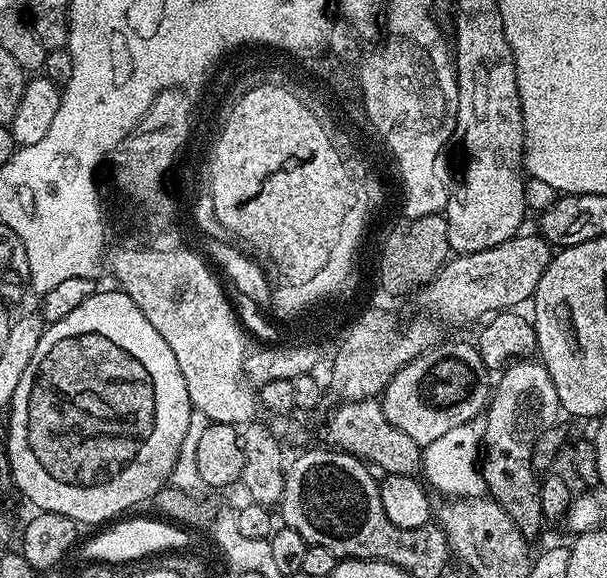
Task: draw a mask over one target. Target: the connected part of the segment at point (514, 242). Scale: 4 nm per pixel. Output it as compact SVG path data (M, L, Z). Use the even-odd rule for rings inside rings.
M520 233L501 245L477 253L456 254L431 280L418 288L419 303L427 310L424 312L449 323L482 320L497 311L522 308L522 303L534 296L537 281L541 281L541 273L545 273L551 264L552 254L551 244L538 233Z

